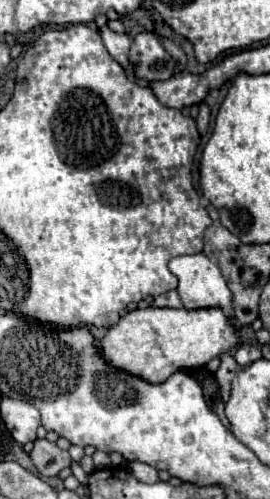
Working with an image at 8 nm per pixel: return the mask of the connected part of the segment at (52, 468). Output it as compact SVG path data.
M36 440L30 458L34 466L40 470L40 474L44 476L56 476L62 468L72 464L68 450L60 450L56 444L48 440Z

